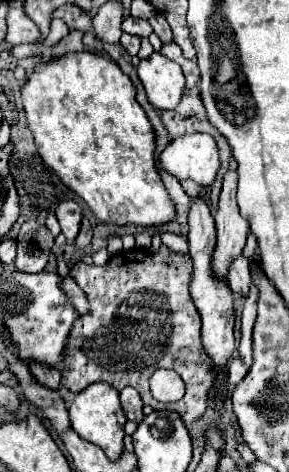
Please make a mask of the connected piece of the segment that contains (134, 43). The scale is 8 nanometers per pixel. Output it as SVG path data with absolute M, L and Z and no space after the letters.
M123 34L121 36L121 44L129 50L129 54L133 56L133 62L135 62L135 66L137 66L137 62L139 62L139 56L137 56L137 52L139 52L139 44L141 44L141 38L137 38L137 36L131 36L131 34Z

